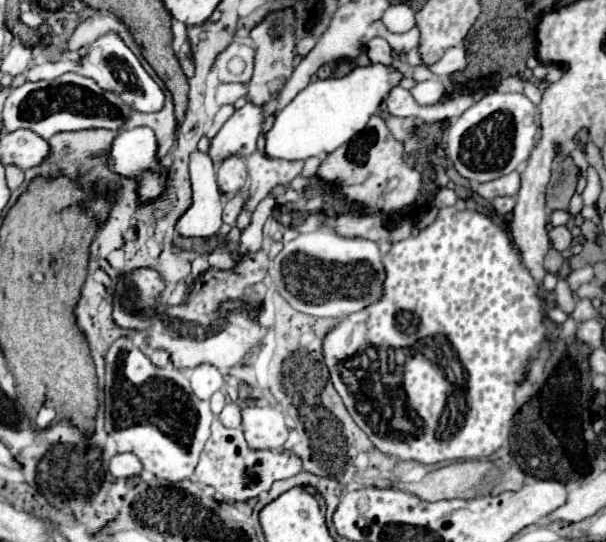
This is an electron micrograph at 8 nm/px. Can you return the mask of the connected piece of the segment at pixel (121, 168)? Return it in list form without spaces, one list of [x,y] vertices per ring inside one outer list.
[[[136,127],[132,131],[120,133],[112,143],[108,163],[118,175],[138,179],[138,185],[140,185],[138,193],[140,193],[142,201],[154,201],[166,189],[166,171],[162,169],[162,165],[156,159],[156,137],[154,137],[152,129],[148,129],[148,127]]]

